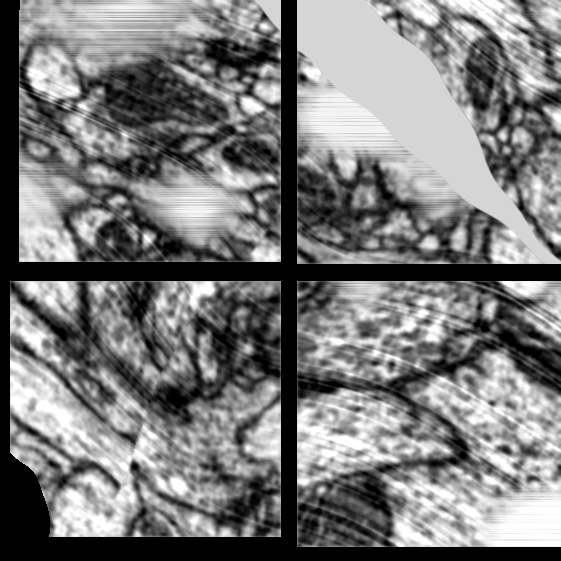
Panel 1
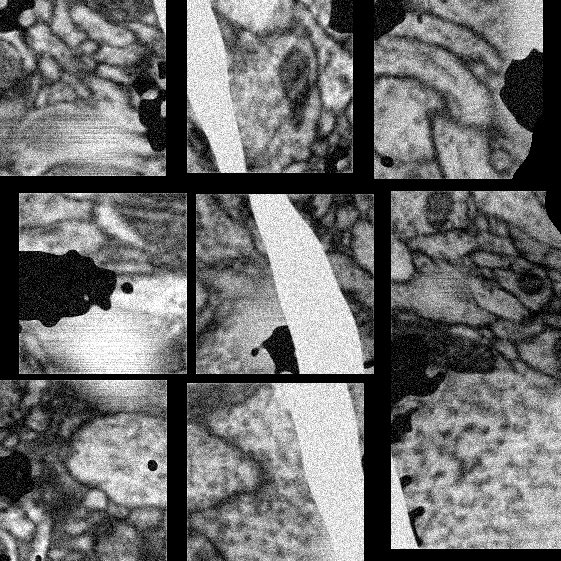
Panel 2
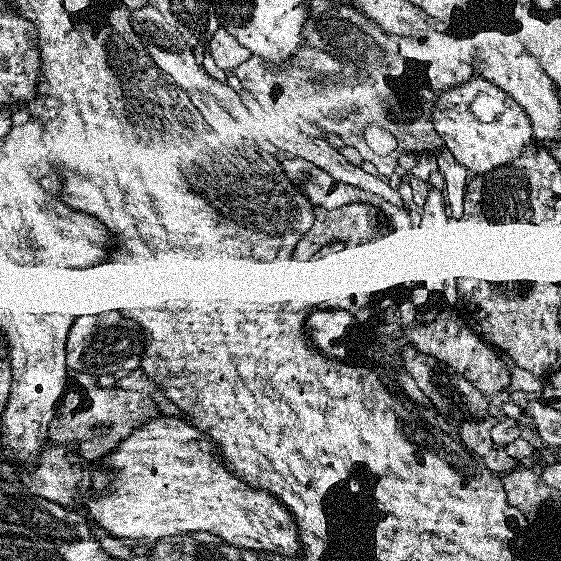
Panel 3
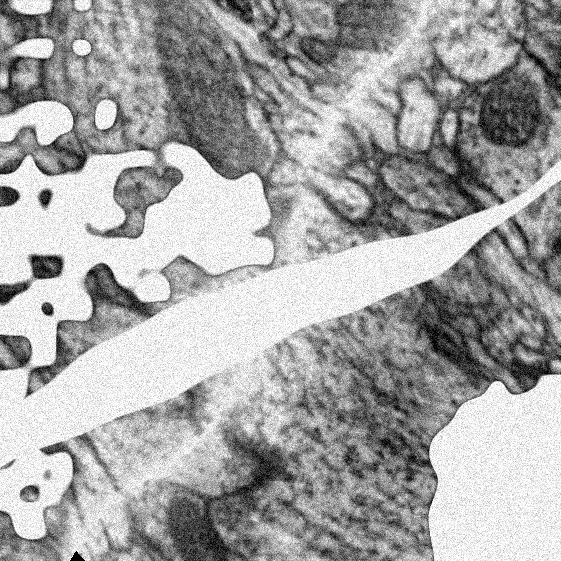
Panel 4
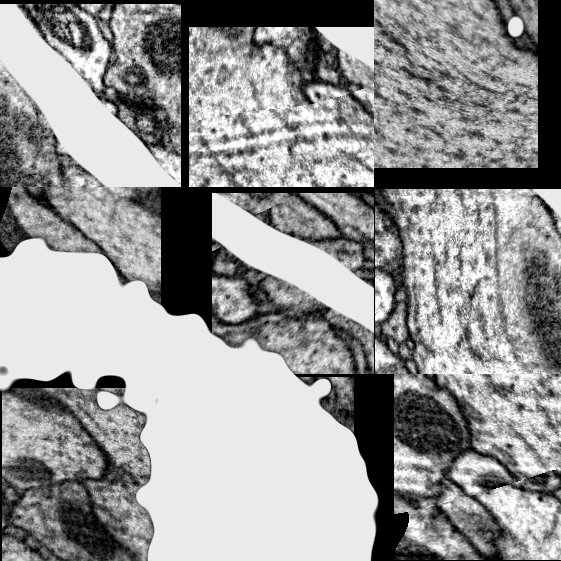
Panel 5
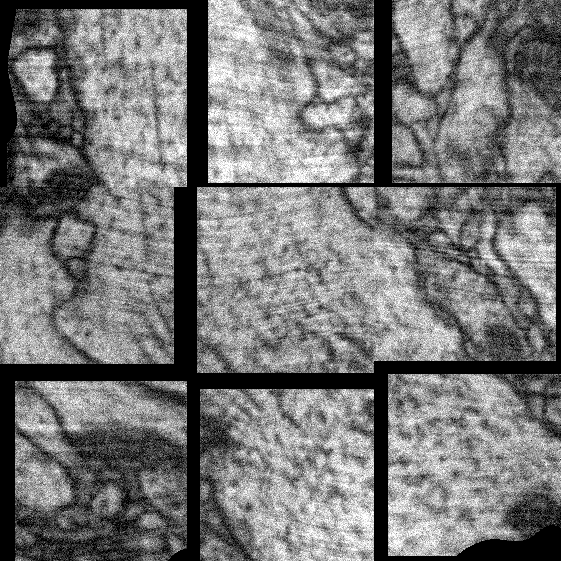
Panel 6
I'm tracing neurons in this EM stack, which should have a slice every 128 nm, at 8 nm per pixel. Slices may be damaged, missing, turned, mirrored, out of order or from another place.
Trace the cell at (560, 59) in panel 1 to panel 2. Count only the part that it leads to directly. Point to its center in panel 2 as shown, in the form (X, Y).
(339, 76)

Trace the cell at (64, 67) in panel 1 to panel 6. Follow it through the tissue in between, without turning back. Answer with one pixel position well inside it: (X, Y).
(37, 71)

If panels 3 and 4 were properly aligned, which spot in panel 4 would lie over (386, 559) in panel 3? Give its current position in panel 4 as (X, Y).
(394, 443)

